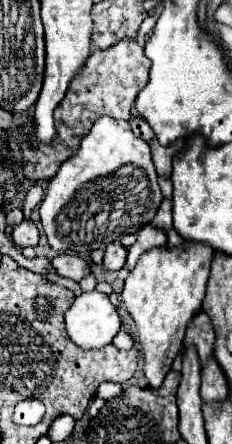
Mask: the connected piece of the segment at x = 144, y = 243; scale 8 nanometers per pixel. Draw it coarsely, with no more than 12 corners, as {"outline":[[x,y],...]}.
{"outline":[[143,226],[137,242],[127,248],[127,270],[139,256],[151,248],[165,248],[167,236],[163,230]]}

